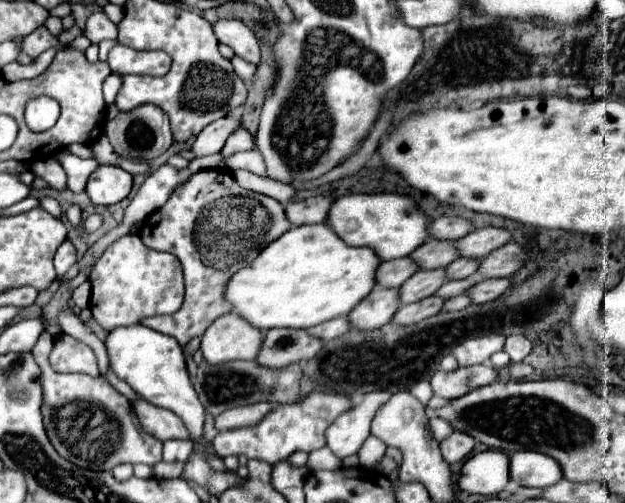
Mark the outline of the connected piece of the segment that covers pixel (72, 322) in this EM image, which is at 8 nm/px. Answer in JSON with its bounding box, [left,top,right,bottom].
[59,311,109,377]

